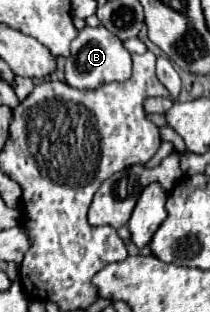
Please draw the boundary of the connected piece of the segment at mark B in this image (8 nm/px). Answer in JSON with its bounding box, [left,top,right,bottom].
[65,25,131,89]

